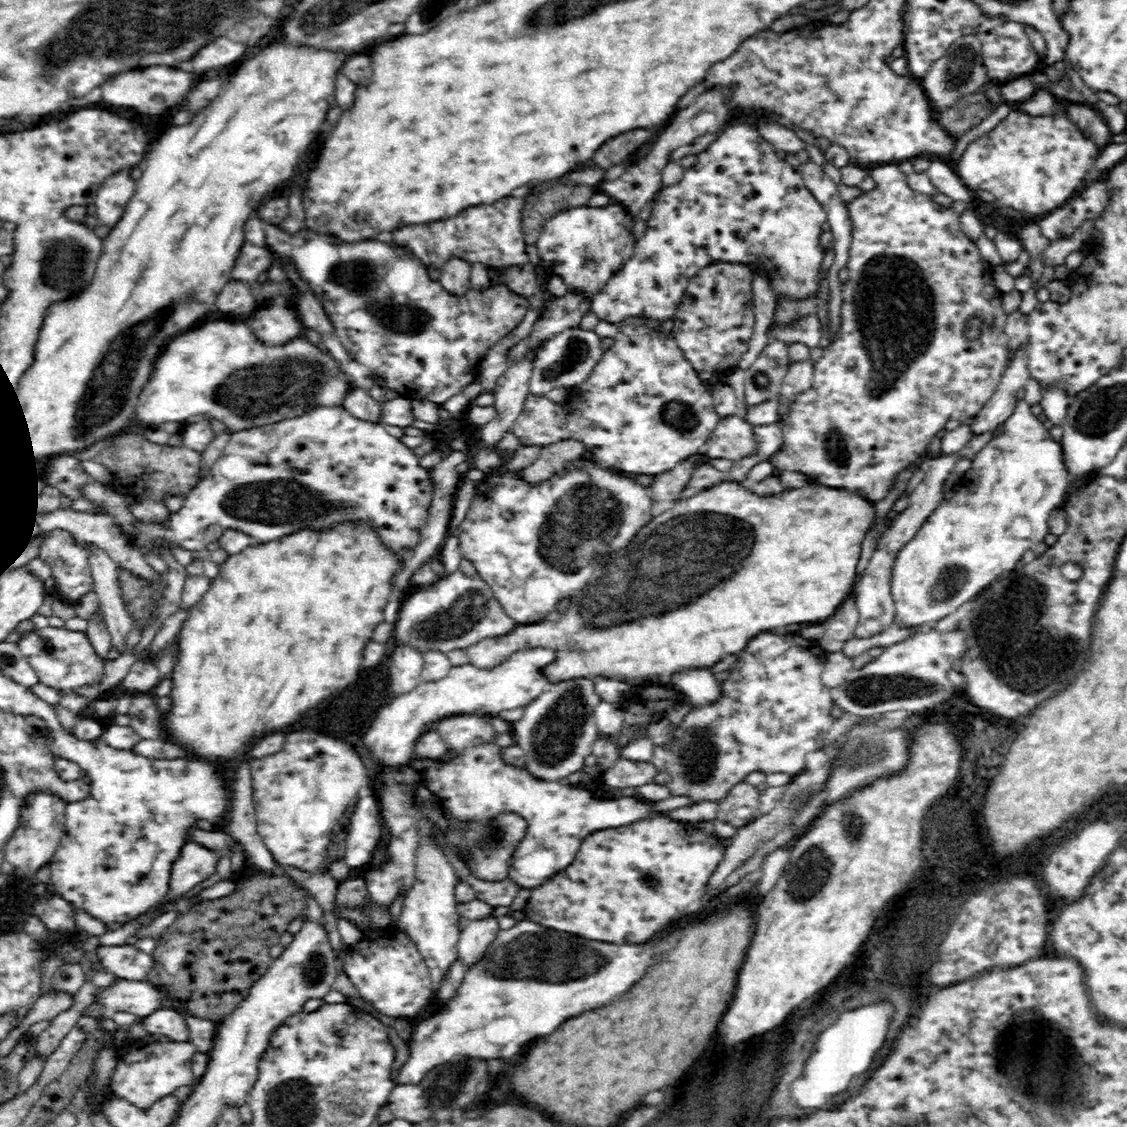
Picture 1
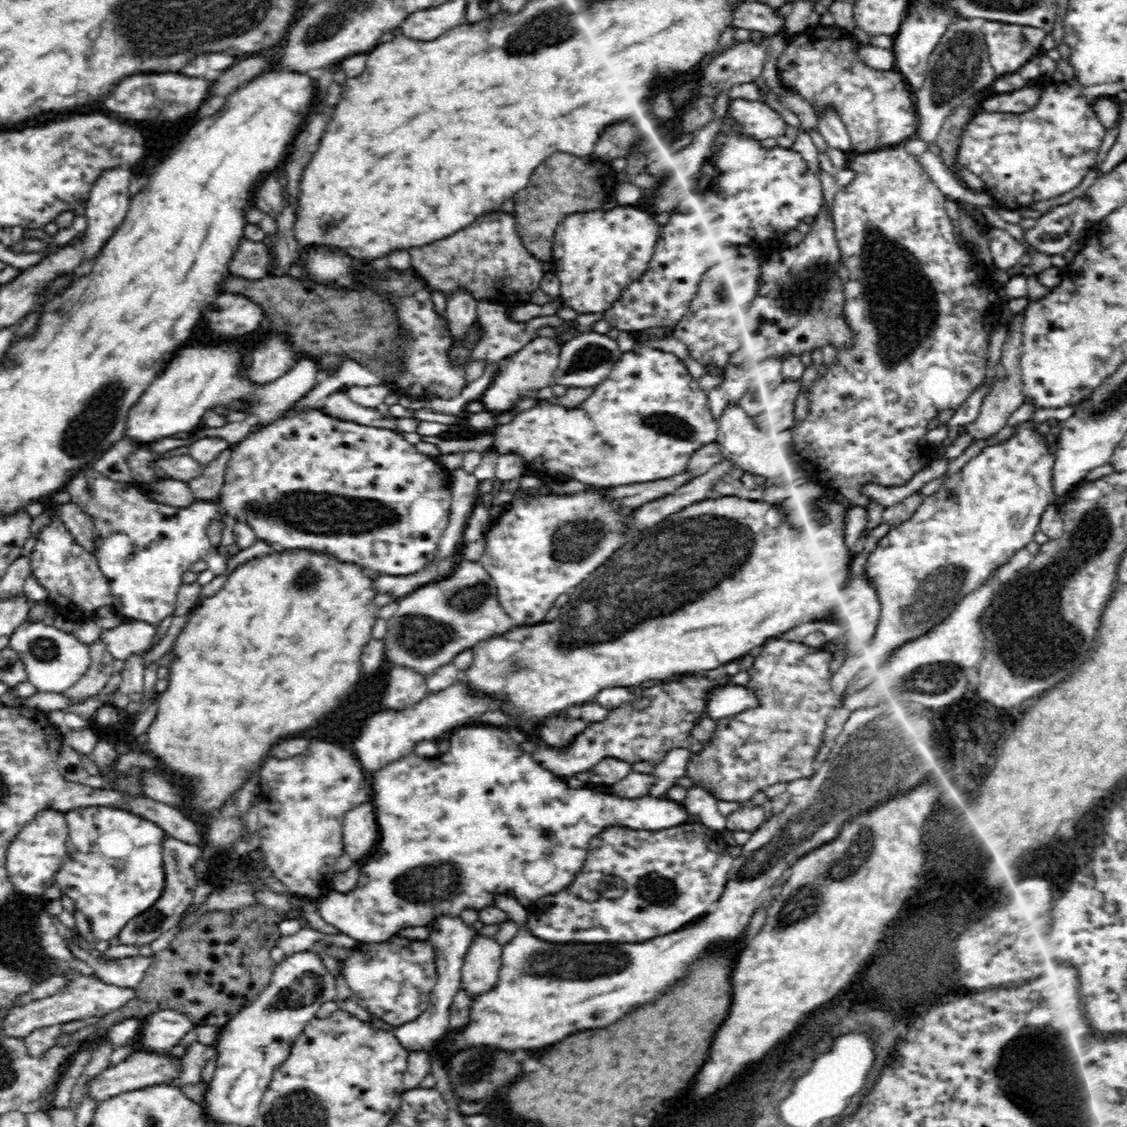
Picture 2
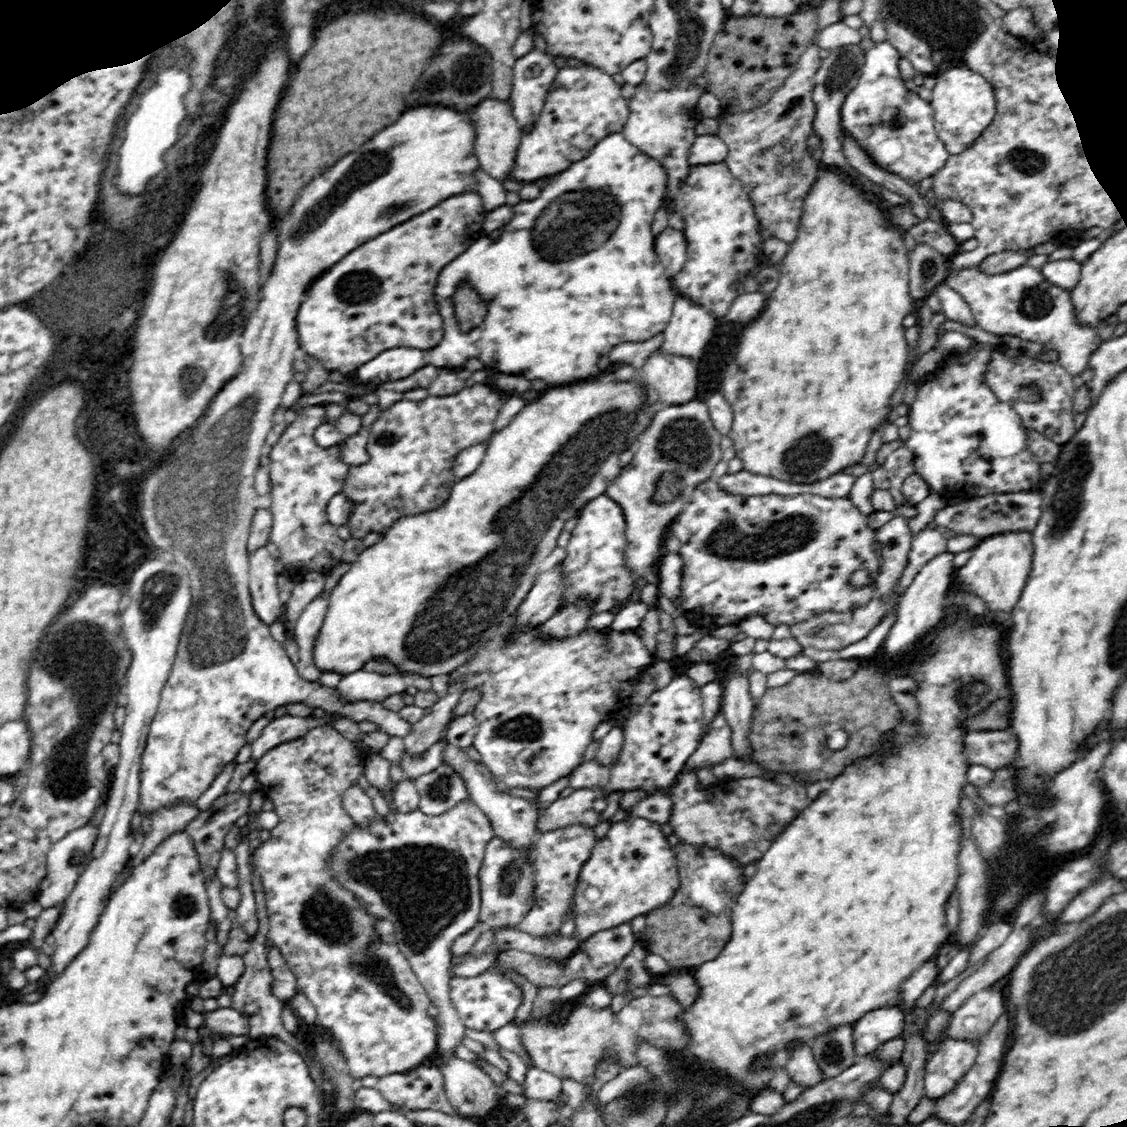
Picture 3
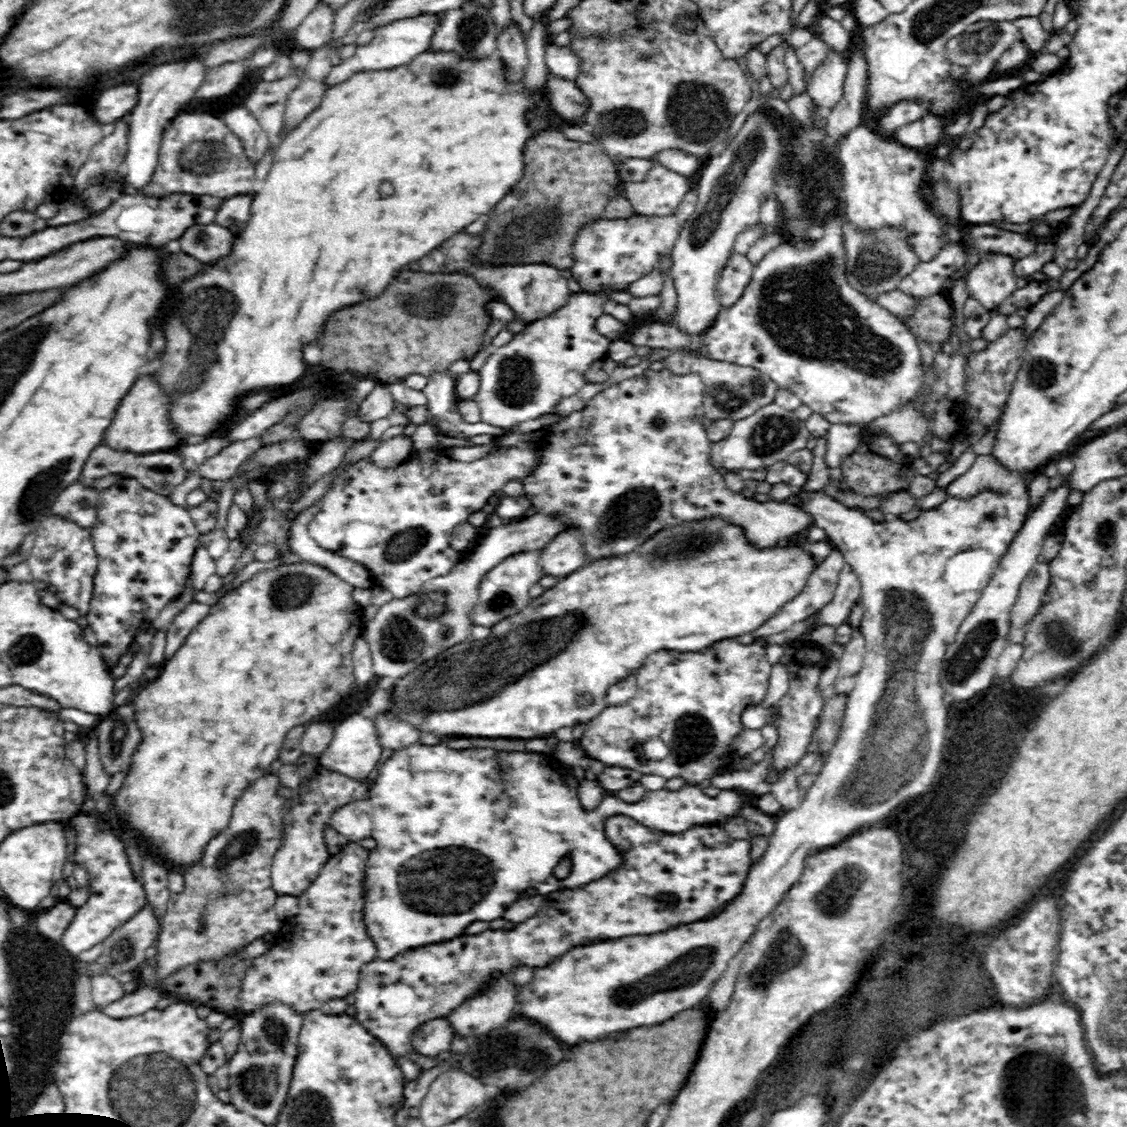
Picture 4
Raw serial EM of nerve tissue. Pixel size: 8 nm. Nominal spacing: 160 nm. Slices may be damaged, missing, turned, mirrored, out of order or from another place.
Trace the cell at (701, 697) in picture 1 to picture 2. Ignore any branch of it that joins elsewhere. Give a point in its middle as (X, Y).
(722, 702)

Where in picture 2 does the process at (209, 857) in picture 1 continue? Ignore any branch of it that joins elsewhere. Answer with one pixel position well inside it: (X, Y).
(179, 859)

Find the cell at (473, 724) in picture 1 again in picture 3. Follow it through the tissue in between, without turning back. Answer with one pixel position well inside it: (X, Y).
(552, 319)

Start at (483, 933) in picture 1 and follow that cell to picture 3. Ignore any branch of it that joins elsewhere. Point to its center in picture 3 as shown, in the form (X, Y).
(497, 136)

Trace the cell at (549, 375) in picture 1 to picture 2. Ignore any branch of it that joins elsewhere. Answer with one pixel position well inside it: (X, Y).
(587, 359)

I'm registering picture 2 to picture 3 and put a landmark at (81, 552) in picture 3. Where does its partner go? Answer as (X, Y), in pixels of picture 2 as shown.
(1011, 733)

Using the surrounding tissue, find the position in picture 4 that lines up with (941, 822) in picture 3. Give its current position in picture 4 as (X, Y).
(297, 192)

